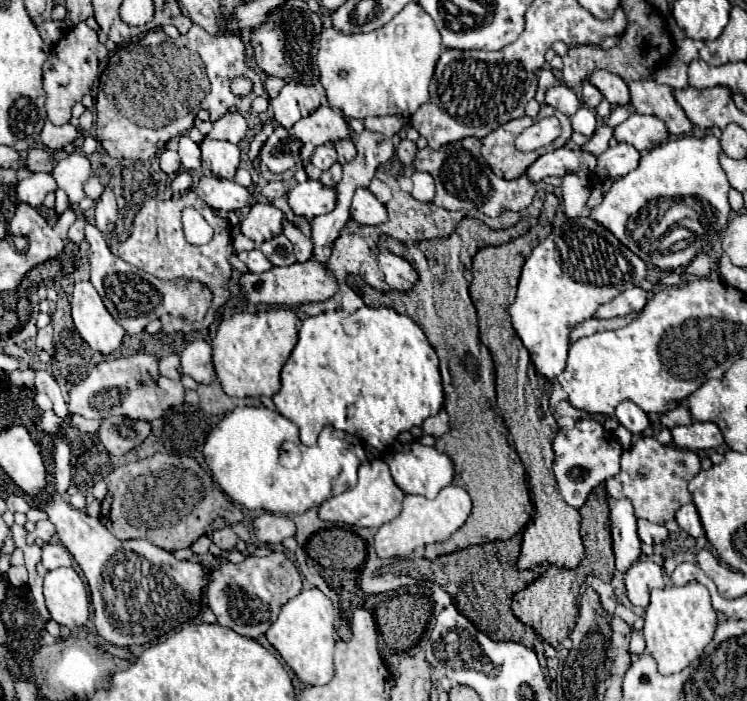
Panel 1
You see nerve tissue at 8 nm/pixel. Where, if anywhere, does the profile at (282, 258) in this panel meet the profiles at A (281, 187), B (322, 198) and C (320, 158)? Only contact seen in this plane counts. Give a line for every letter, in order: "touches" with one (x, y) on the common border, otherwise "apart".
A: apart
B: apart
C: apart

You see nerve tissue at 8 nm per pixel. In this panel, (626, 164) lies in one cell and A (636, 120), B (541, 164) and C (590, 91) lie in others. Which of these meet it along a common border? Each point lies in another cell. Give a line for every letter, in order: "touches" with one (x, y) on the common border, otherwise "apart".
A: touches (631, 145)
B: touches (596, 166)
C: apart

